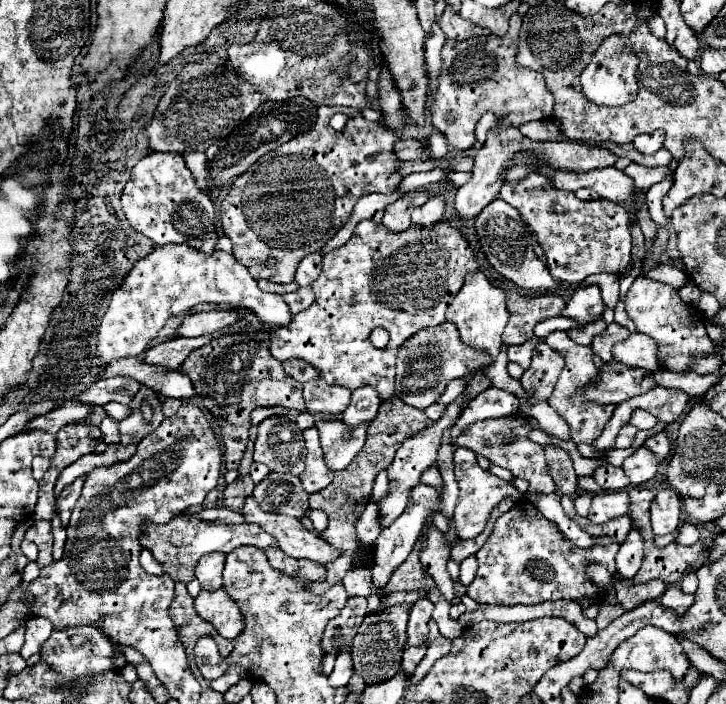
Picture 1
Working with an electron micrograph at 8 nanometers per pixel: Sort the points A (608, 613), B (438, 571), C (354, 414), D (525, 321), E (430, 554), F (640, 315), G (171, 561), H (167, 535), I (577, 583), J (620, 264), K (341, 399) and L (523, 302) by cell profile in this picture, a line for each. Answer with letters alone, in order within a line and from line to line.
A
B E
C
D L
F
G H
I
J
K

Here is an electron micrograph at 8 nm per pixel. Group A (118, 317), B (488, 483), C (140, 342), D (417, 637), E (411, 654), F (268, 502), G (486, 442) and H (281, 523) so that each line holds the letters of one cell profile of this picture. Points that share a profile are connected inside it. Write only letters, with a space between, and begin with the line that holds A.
A C
B
D
E
F
G
H

